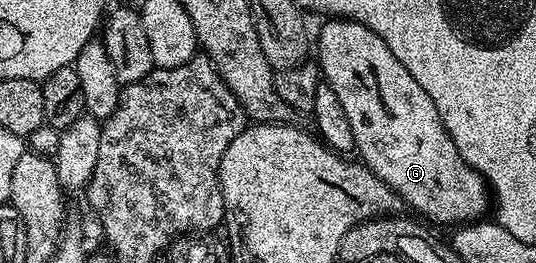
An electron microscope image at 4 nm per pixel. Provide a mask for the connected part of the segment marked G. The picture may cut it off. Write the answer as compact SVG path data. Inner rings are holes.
M330 17L325 21L327 23L318 31L318 39L316 35L316 62L322 68L324 82L336 92L336 97L340 97L344 113L348 113L357 158L387 183L402 198L403 204L419 211L423 220L449 225L481 220L486 206L492 203L488 184L479 171L472 170L464 157L460 157L460 149L456 149L452 137L444 129L440 113L436 113L436 105L432 105L432 97L424 93L420 81L396 61L396 53L384 45L384 37L372 33L363 23L345 17Z

